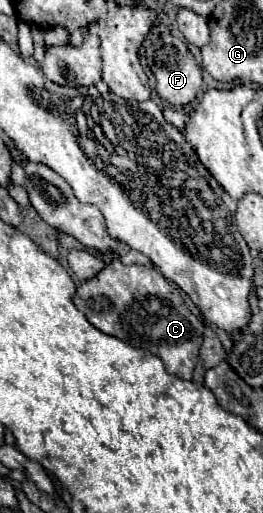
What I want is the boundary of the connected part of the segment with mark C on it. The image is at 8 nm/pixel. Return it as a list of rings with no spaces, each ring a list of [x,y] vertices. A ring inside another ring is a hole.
[[[113,259],[101,273],[77,287],[73,303],[99,331],[117,337],[131,347],[159,355],[167,373],[179,379],[191,379],[203,343],[205,325],[201,317],[191,313],[185,305],[181,289],[157,269],[123,265],[119,259]]]

